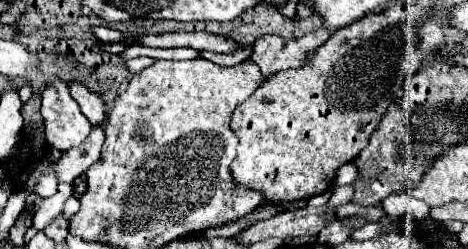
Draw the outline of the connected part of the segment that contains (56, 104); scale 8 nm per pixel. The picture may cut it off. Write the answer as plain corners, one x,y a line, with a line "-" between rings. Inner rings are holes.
52,78
42,92
42,116
46,124
46,140
60,152
82,144
92,130
92,124
80,112
66,82
60,78

